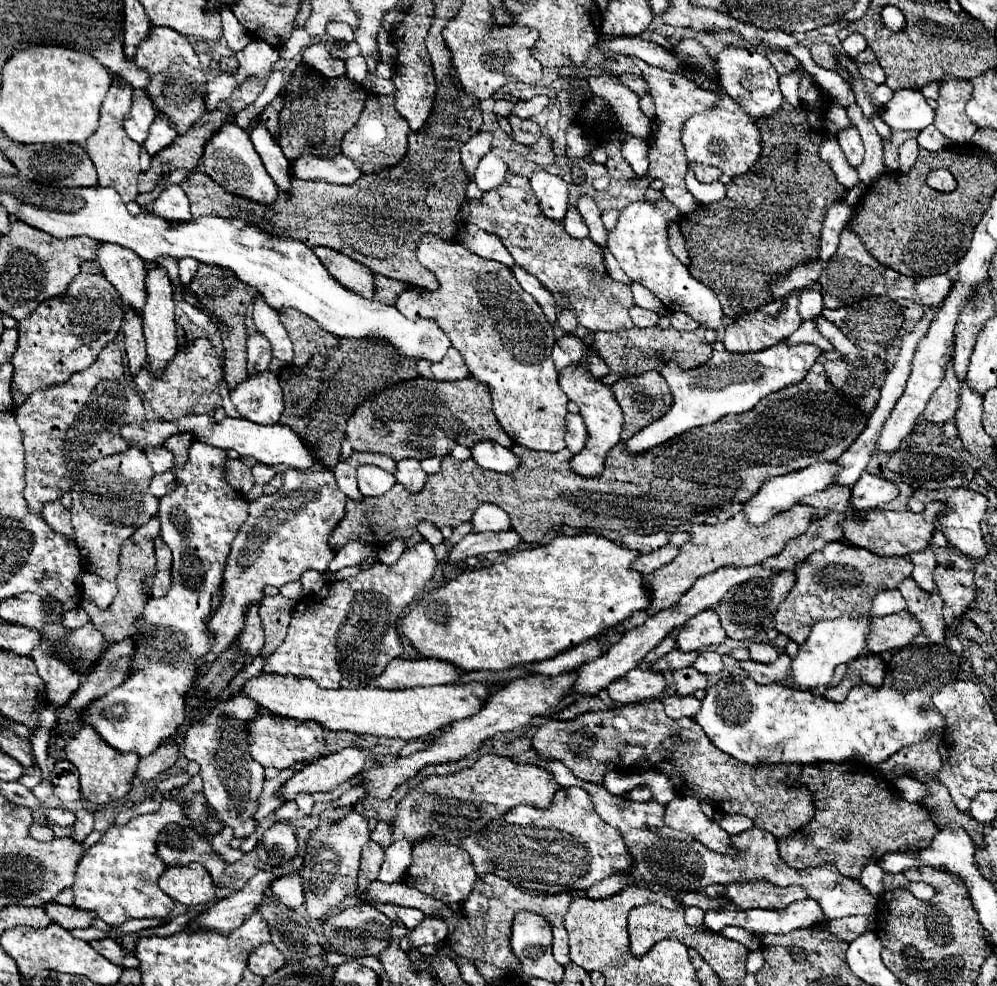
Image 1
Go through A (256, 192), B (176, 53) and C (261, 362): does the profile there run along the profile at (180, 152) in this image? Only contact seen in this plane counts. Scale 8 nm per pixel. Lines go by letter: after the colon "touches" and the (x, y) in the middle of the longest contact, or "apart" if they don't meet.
A: touches (209, 140)
B: touches (193, 125)
C: apart

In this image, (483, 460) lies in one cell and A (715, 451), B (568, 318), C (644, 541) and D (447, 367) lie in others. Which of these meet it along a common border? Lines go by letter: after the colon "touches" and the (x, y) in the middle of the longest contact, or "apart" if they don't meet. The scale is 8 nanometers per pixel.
A: touches (496, 470)
B: apart
C: apart
D: apart

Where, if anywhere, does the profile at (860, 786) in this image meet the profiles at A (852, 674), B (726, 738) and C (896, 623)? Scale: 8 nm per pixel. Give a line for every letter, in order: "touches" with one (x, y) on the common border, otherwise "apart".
A: apart
B: touches (854, 761)
C: apart

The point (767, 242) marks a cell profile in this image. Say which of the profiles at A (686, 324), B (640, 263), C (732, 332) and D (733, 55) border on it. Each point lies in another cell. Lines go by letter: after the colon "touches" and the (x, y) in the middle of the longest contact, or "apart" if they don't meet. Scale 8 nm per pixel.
A: apart
B: touches (709, 288)
C: touches (745, 311)
D: touches (773, 113)

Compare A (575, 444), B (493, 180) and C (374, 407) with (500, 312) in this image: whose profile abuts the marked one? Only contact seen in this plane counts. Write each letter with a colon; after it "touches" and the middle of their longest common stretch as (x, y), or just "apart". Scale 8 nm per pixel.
A: touches (565, 430)
B: apart
C: touches (492, 410)

